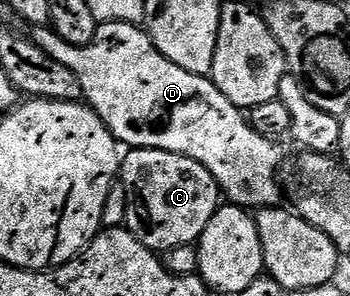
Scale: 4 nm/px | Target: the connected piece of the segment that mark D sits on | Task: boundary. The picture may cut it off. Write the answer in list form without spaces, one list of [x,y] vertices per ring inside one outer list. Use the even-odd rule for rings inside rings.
[[[102,23],[96,37],[88,45],[68,45],[64,37],[54,32],[54,28],[35,27],[32,31],[34,43],[52,61],[60,61],[60,65],[68,65],[72,73],[76,73],[76,81],[80,81],[82,99],[104,121],[119,144],[130,149],[147,147],[157,151],[167,151],[195,159],[218,183],[219,192],[226,195],[231,204],[243,209],[261,209],[277,207],[283,202],[282,187],[278,184],[278,170],[282,167],[282,151],[273,139],[265,139],[256,129],[250,127],[249,118],[243,108],[238,107],[214,84],[213,78],[188,73],[188,69],[180,69],[150,40],[150,35],[136,23]]]

